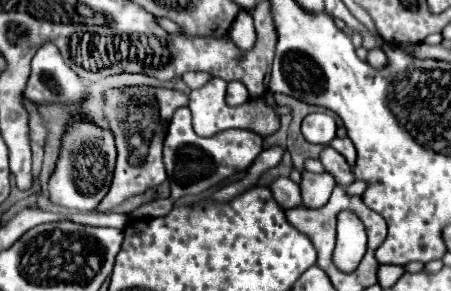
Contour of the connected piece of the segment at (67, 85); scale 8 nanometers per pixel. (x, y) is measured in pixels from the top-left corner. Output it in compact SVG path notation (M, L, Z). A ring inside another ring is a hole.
M52 42L42 44L32 58L26 98L30 102L76 102L86 98L80 78L64 64L58 48L52 46Z

